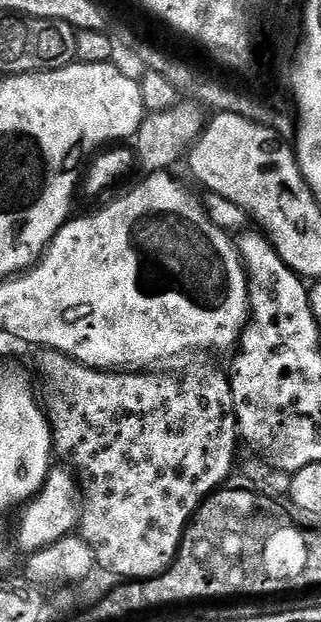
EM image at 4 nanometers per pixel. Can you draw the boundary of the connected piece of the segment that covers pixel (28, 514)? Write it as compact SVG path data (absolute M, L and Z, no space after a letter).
M57 464L52 467L43 484L43 488L36 496L29 499L24 506L20 507L17 518L17 546L16 549L23 550L24 555L30 556L38 550L47 549L57 541L72 535L78 529L81 520L81 507L83 505L83 487L79 481L78 475L74 473L68 465Z

